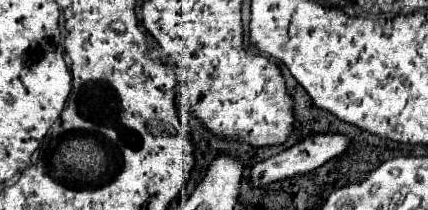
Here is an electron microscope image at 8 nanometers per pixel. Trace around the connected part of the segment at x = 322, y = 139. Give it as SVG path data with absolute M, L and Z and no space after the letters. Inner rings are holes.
M326 133L326 135L312 135L312 137L306 137L302 143L296 143L294 147L270 157L270 159L264 159L260 163L256 163L254 167L250 167L250 175L248 175L248 181L252 187L266 187L274 181L284 181L284 179L290 179L294 175L304 175L304 173L310 173L314 169L318 169L320 165L324 165L326 161L330 161L332 157L340 155L346 147L350 145L348 137L346 135L340 135L340 133Z

